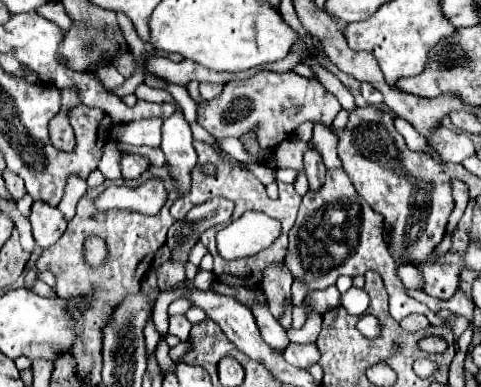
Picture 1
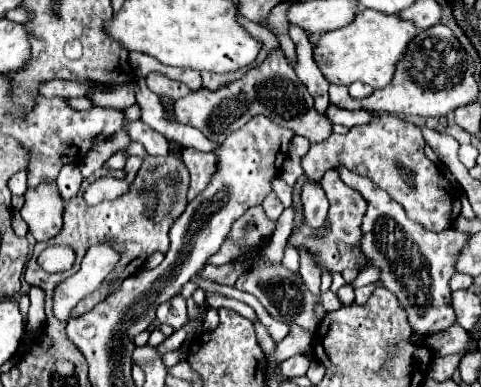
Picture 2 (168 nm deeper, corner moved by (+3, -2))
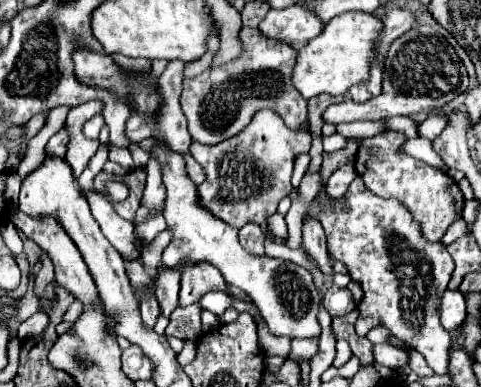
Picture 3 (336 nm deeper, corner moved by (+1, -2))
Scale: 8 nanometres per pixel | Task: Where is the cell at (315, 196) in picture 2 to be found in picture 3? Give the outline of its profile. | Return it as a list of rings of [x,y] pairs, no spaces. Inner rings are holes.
[[[308,216],[302,224],[302,244],[308,250],[308,254],[318,262],[320,270],[324,276],[328,276],[326,280],[332,280],[332,266],[328,264],[328,256],[326,256],[326,238],[324,238],[324,228],[320,226],[320,222],[316,222],[316,218]]]

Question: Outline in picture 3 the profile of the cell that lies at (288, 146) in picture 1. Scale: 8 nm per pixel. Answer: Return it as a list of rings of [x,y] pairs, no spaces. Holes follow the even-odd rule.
[[[386,130],[372,138],[356,138],[356,172],[376,196],[400,200],[412,212],[414,220],[422,224],[424,236],[430,242],[436,242],[444,236],[448,226],[462,216],[464,196],[446,172],[432,168],[402,152],[402,144],[406,140],[406,134],[398,130]]]

